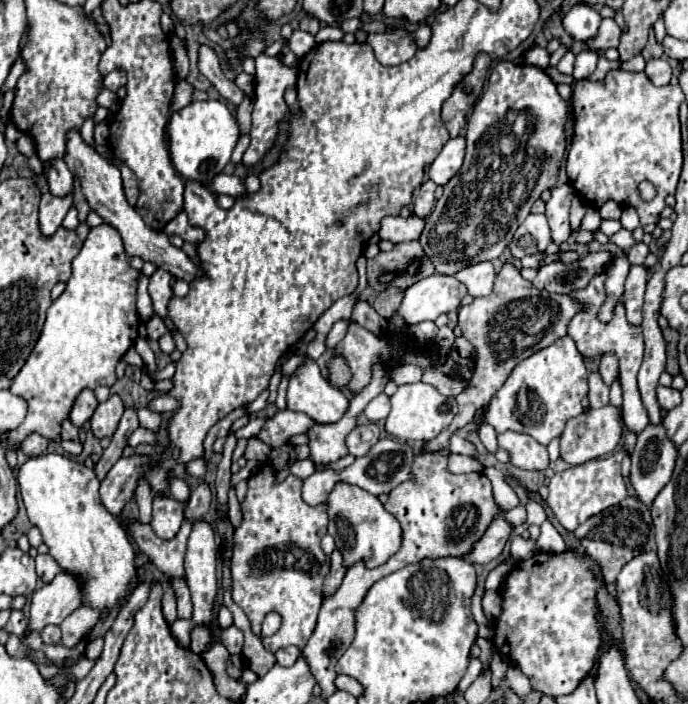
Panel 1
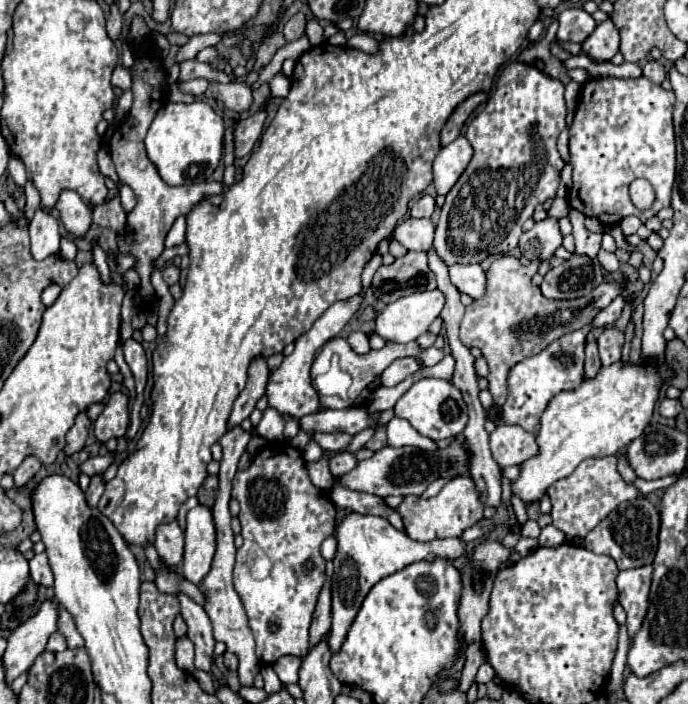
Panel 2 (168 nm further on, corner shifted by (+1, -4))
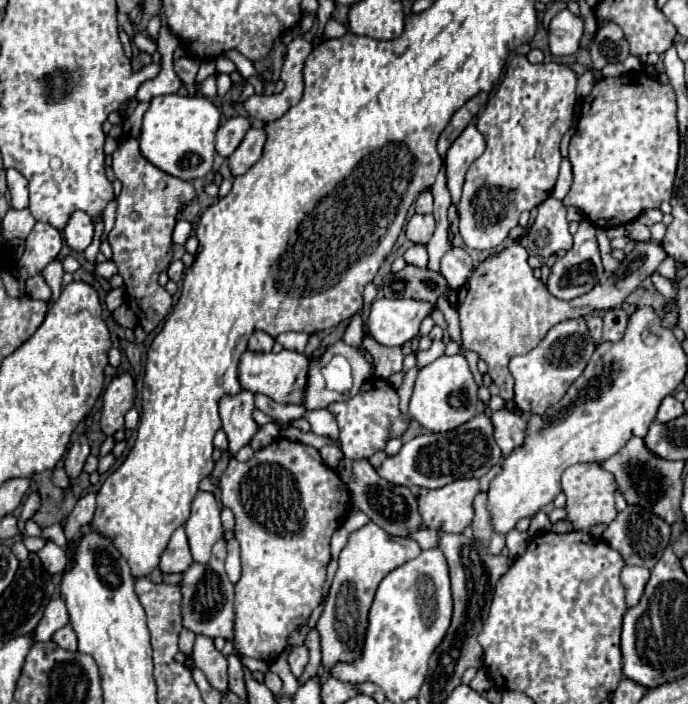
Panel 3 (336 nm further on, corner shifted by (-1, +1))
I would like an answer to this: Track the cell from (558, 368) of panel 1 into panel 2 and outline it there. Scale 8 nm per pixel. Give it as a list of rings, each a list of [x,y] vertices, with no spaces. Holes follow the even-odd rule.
[[[615,297],[589,325],[577,329],[569,335],[559,337],[541,353],[523,359],[509,373],[509,395],[505,405],[501,407],[501,423],[503,425],[519,425],[529,433],[537,433],[537,425],[541,423],[541,413],[549,405],[549,401],[561,391],[573,391],[583,381],[583,351],[585,351],[585,335],[593,327],[611,327],[625,307],[623,297]]]

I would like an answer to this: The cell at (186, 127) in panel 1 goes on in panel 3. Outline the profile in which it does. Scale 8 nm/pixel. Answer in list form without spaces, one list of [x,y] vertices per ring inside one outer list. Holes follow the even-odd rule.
[[[155,96],[143,114],[139,136],[141,154],[159,170],[181,180],[203,178],[213,166],[215,132],[219,128],[219,118],[219,110],[205,96]]]

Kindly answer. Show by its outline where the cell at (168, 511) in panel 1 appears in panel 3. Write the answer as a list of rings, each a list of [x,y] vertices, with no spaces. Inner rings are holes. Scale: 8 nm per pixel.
[[[181,526],[173,532],[169,546],[161,556],[159,570],[161,570],[161,574],[179,574],[179,572],[185,572],[191,564],[193,564],[193,556],[189,552],[185,528]]]

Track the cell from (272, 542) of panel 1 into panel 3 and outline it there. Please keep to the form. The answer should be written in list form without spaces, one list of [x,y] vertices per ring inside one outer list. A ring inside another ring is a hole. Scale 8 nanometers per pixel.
[[[287,438],[273,440],[269,446],[257,450],[253,454],[253,458],[247,460],[247,462],[237,462],[235,458],[231,458],[229,466],[225,468],[225,472],[223,472],[221,480],[219,480],[219,488],[221,488],[221,504],[235,514],[235,530],[233,532],[235,532],[235,540],[241,546],[241,566],[243,566],[241,580],[235,586],[235,630],[233,630],[233,646],[235,646],[235,652],[239,652],[243,656],[251,656],[251,658],[259,658],[259,660],[271,662],[271,660],[275,660],[285,650],[289,632],[293,632],[295,628],[303,626],[307,622],[307,618],[311,616],[313,608],[317,608],[319,602],[321,602],[321,592],[323,592],[323,584],[325,584],[325,570],[327,570],[327,564],[331,560],[329,540],[331,540],[331,534],[339,528],[339,524],[349,514],[349,510],[351,510],[349,500],[351,498],[349,498],[347,486],[343,484],[343,480],[339,480],[339,472],[335,472],[335,468],[329,468],[323,462],[319,450],[315,450],[313,446],[301,444],[301,442],[291,442]]]

